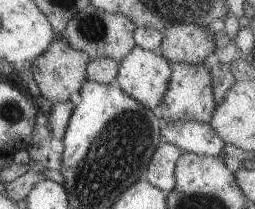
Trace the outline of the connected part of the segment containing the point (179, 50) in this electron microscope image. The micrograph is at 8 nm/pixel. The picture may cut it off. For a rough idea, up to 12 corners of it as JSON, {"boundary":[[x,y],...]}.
{"boundary":[[172,24],[159,52],[170,64],[208,64],[215,36]]}

